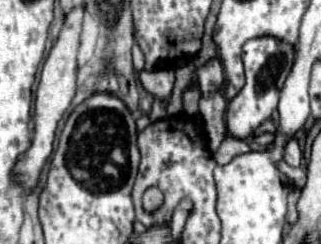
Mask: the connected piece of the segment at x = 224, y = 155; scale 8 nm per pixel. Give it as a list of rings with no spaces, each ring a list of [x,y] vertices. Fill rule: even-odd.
[[[225,139],[225,141],[223,141],[223,145],[219,147],[217,157],[219,157],[219,161],[221,161],[221,163],[229,163],[235,155],[239,155],[239,153],[249,153],[249,151],[253,151],[253,149],[251,149],[251,145],[249,145],[247,141]]]

